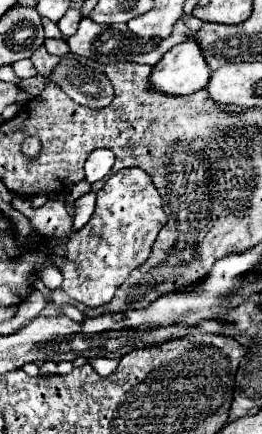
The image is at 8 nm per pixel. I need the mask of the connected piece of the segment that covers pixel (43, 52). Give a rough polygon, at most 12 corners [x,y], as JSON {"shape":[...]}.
{"shape":[[45,45],[33,53],[33,65],[49,75],[62,57],[49,55]]}

